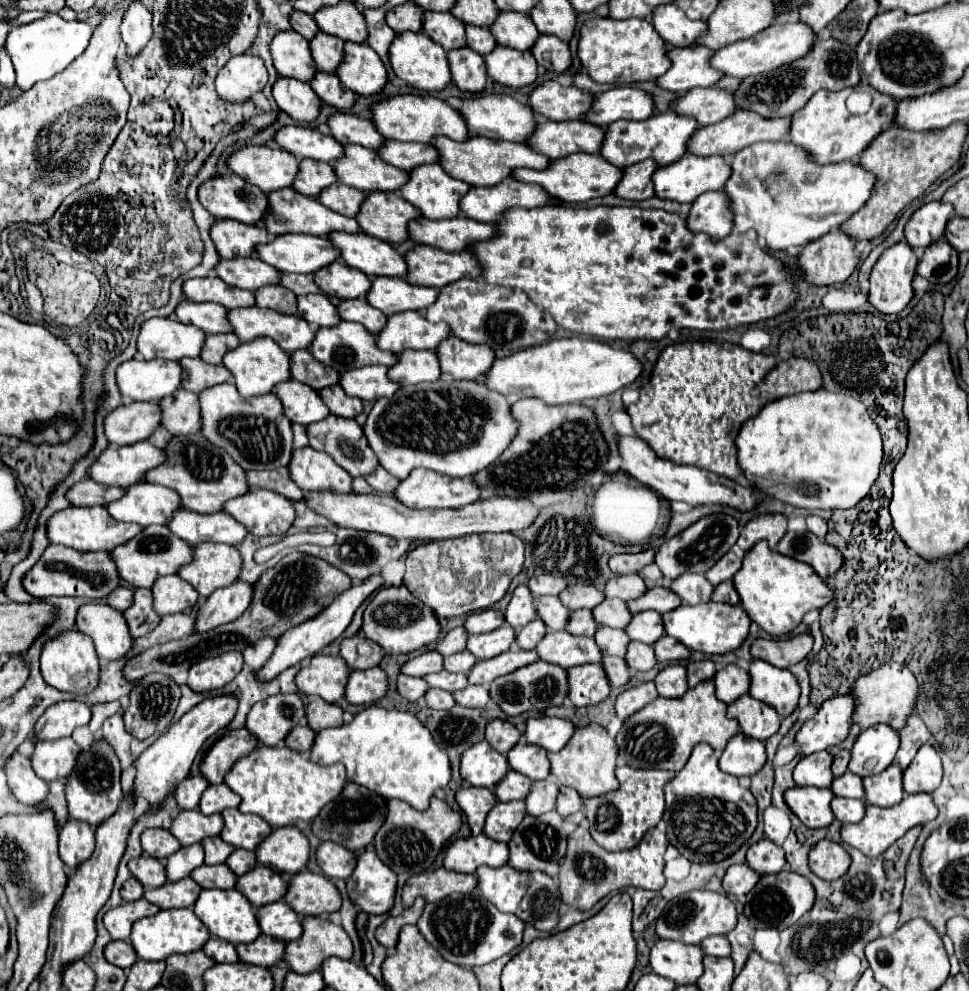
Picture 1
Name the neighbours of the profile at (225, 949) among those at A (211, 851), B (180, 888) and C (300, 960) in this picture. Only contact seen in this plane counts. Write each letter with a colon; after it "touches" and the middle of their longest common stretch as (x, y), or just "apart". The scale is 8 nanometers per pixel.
A: apart
B: apart
C: apart

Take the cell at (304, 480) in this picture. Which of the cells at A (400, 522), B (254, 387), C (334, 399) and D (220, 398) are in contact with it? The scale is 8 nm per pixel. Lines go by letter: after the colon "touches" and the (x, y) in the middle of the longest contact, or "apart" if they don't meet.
A: touches (328, 489)
B: apart
C: apart
D: touches (290, 458)

